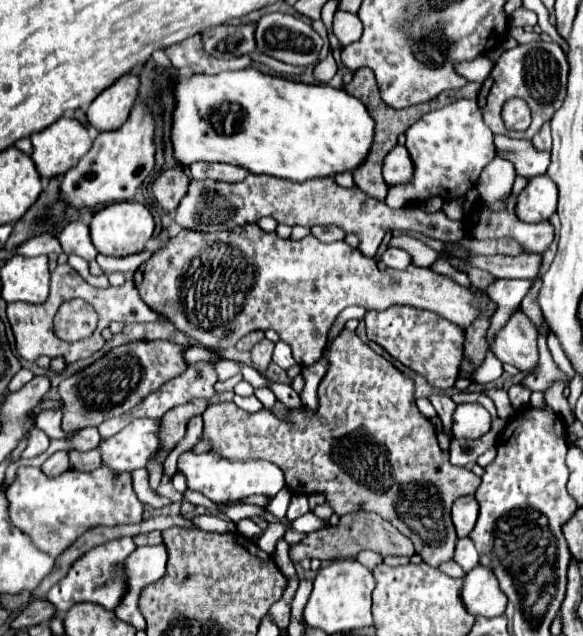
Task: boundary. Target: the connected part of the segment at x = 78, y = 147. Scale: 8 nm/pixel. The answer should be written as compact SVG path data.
M68 117L58 119L48 129L34 133L30 139L34 149L30 157L44 179L64 175L92 147L86 127Z

